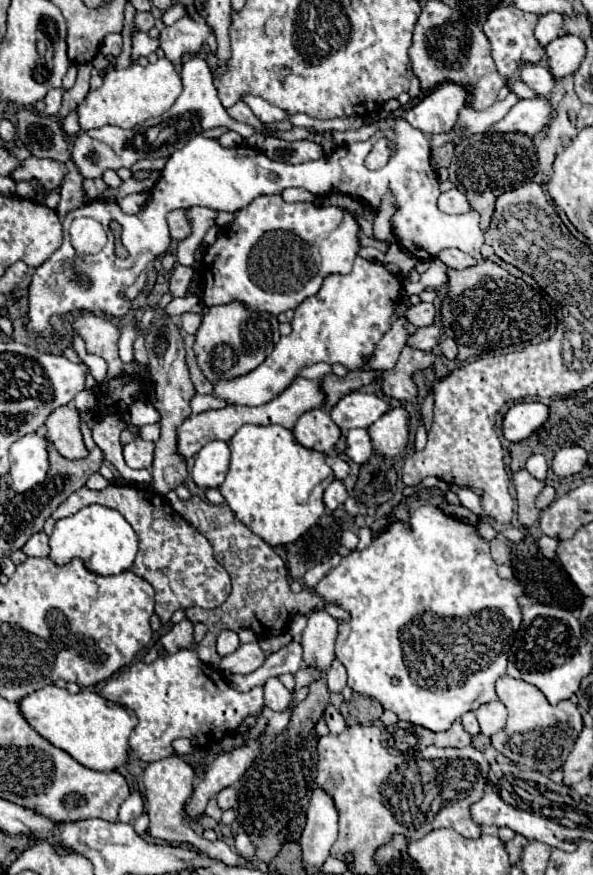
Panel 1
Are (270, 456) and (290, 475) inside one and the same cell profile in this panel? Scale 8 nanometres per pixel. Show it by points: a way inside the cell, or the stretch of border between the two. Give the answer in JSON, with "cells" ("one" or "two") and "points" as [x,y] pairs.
{"cells":"one","points":[[286,477]]}

